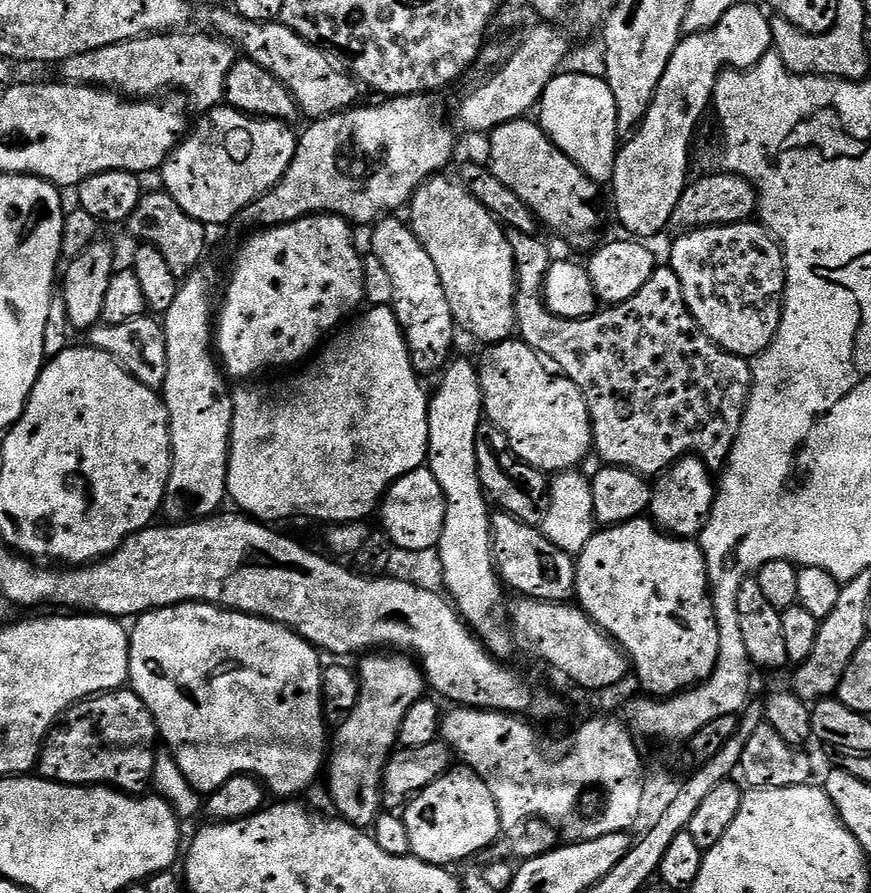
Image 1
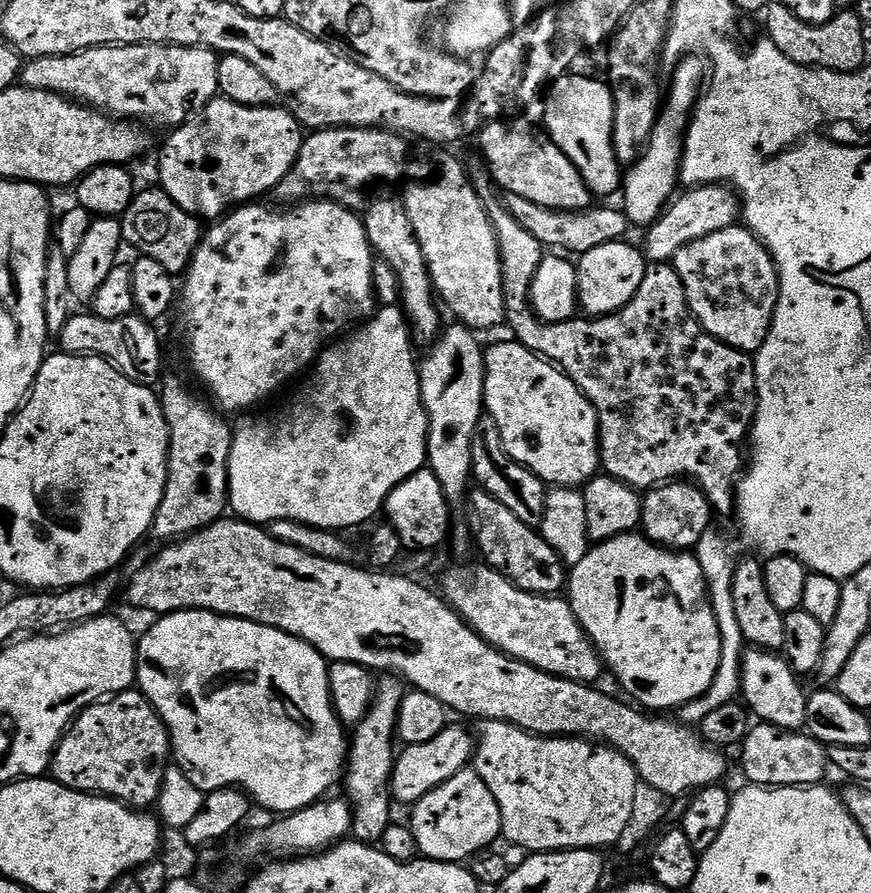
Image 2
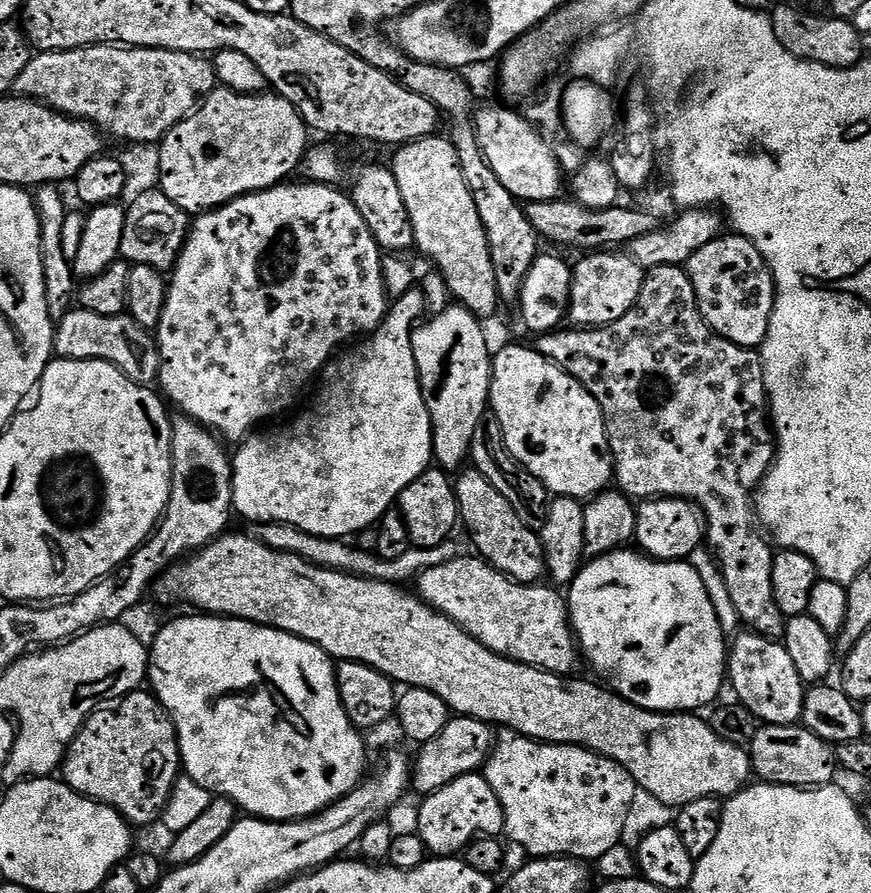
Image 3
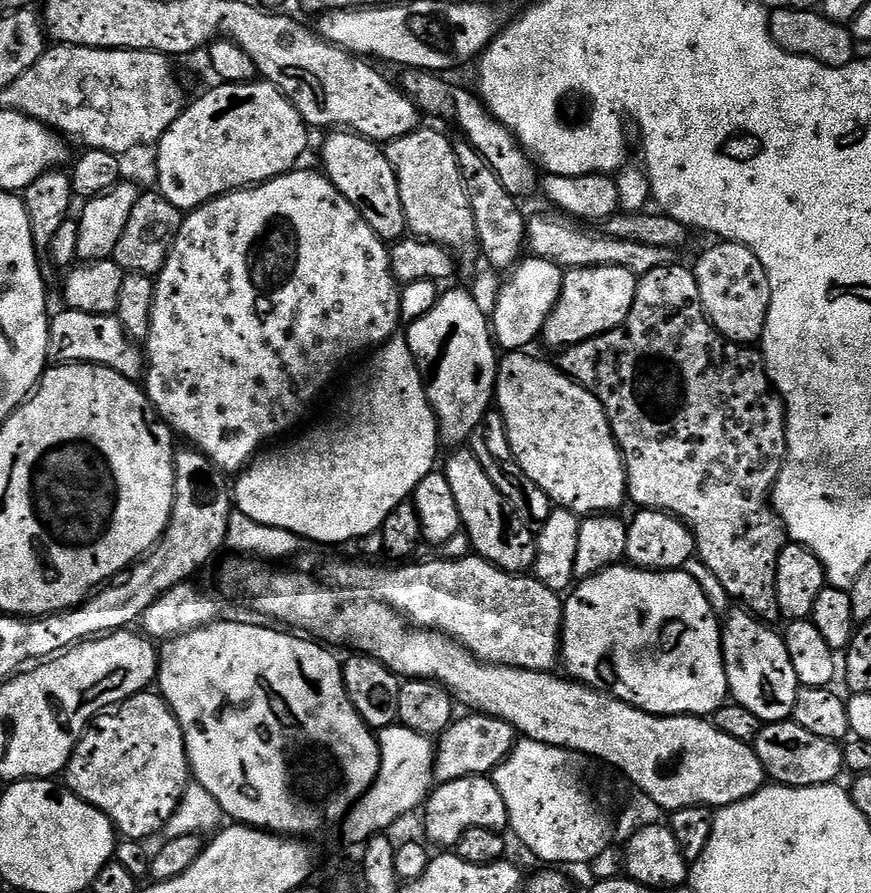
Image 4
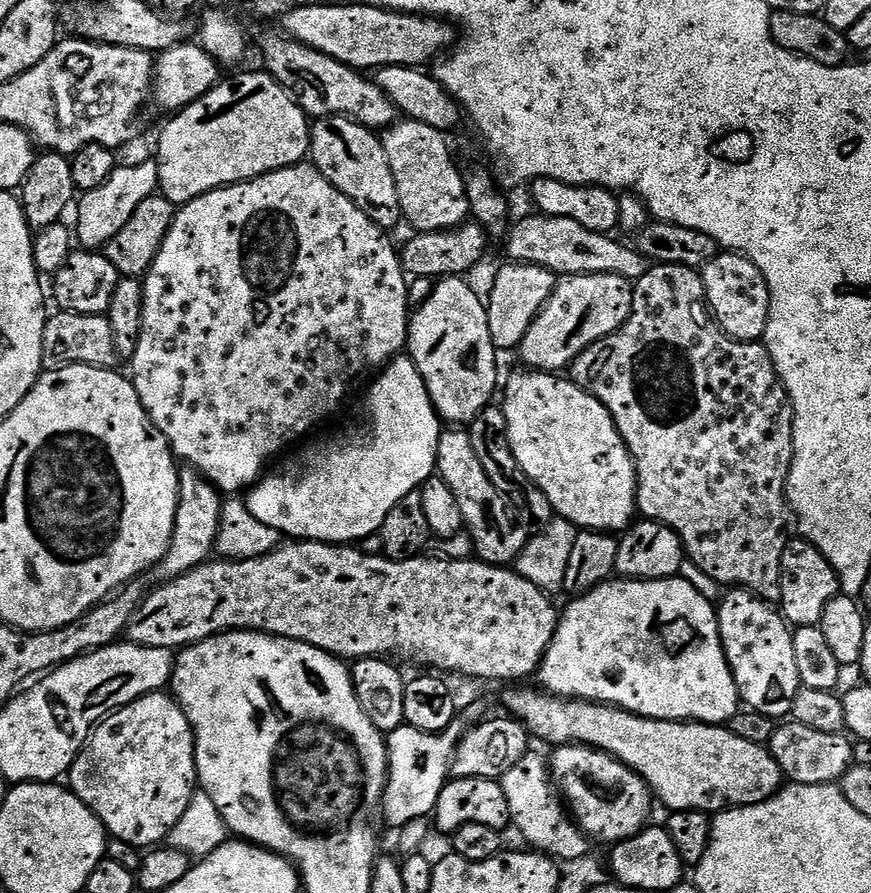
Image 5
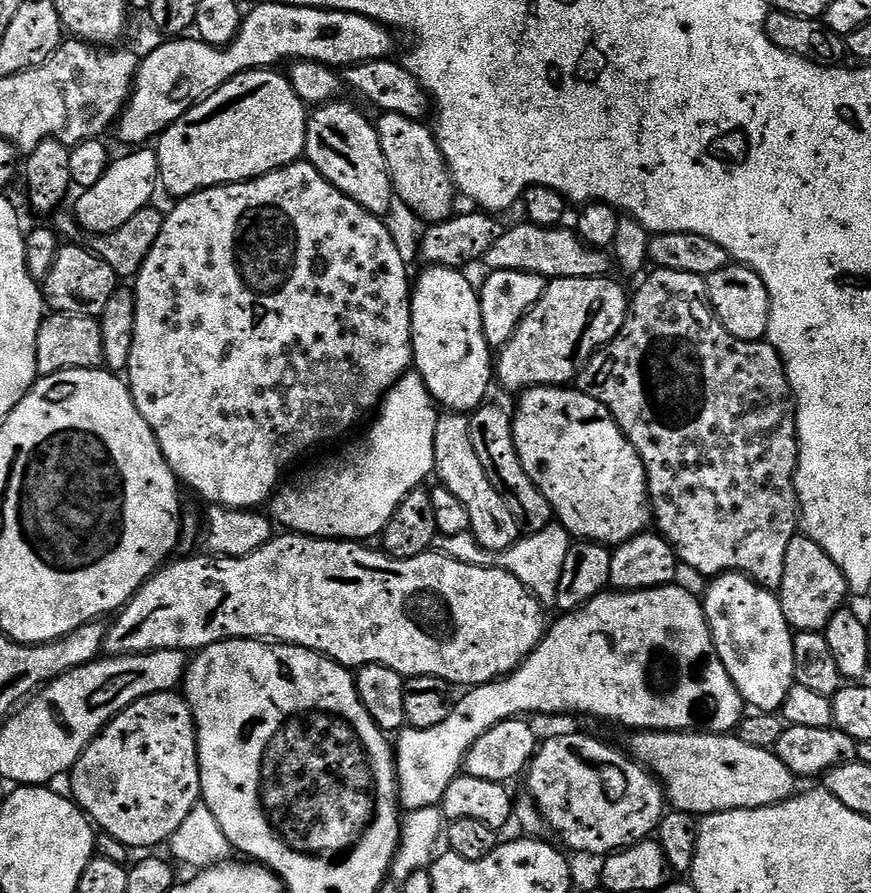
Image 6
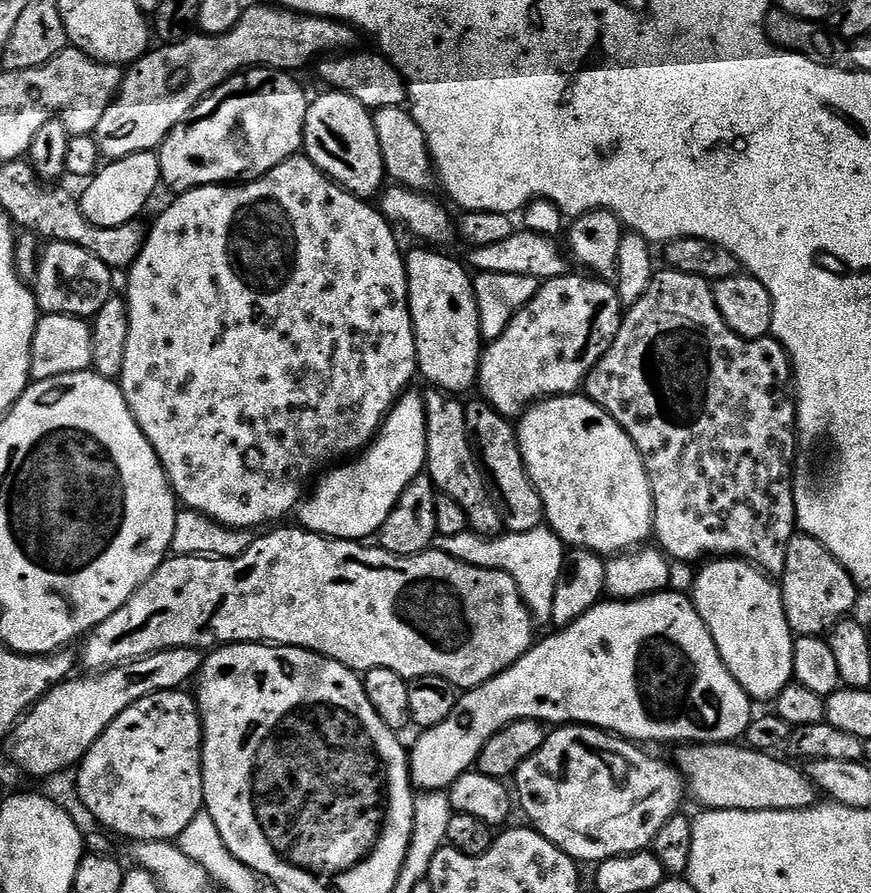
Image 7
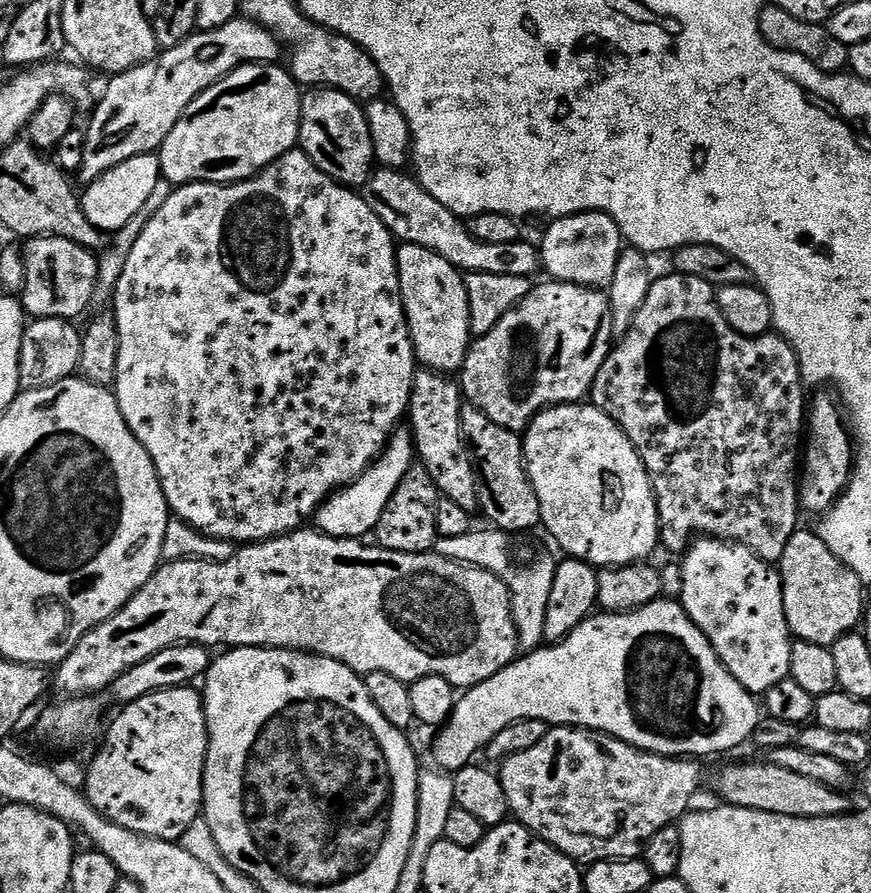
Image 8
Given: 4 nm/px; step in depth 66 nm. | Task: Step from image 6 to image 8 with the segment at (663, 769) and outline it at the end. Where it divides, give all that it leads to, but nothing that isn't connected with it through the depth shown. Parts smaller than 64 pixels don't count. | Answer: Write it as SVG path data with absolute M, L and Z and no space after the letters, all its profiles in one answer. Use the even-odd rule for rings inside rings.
M732 764L720 772L720 796L725 805L766 814L782 814L786 818L826 818L846 816L853 811L852 800L843 791L822 786L814 778L802 778L782 766L761 764Z

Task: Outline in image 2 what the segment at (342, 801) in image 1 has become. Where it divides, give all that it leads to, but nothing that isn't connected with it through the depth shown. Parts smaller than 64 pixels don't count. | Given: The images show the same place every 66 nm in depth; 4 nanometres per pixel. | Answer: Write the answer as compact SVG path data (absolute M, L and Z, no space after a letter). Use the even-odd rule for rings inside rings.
M385 675L377 683L371 710L366 714L366 718L362 718L360 724L355 725L353 732L356 733L351 733L350 736L348 763L342 777L342 788L348 791L346 799L352 809L351 835L364 844L379 845L380 839L394 822L394 801L390 795L394 763L392 740L394 744L396 719L404 701L405 691L405 685L397 677Z

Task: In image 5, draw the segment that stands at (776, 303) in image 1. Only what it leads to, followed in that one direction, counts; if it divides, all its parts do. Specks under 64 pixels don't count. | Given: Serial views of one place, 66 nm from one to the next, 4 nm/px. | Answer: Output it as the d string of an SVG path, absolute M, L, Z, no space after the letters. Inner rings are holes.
M721 251L700 272L704 283L706 307L726 335L735 340L763 341L766 322L770 314L770 290L766 278L739 252Z

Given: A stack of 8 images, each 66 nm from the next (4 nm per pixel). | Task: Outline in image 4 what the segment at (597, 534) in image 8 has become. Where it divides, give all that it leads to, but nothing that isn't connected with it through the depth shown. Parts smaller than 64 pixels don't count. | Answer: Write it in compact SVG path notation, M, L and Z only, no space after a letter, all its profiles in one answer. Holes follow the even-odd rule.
M527 351L501 355L496 370L495 407L504 419L504 429L510 450L522 466L526 478L534 482L552 499L553 505L576 513L581 518L597 514L612 514L626 504L628 475L624 469L624 455L616 445L612 422L600 399L588 392L570 376L564 375L555 363L547 364Z

